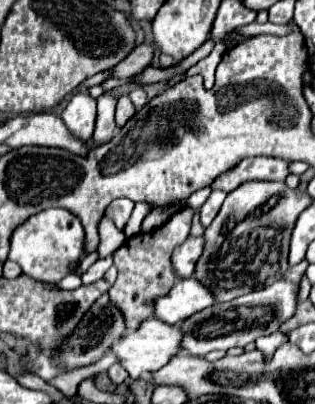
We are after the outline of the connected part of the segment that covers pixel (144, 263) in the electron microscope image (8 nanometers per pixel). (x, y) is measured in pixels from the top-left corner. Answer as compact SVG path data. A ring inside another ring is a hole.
M180 209L160 229L154 229L152 233L138 233L136 237L126 239L120 249L116 249L114 265L118 269L118 279L110 287L108 295L112 297L112 303L124 313L124 323L128 329L136 329L140 321L152 317L154 299L168 293L170 287L178 281L170 267L170 255L174 247L182 245L188 239L192 219L194 209Z

